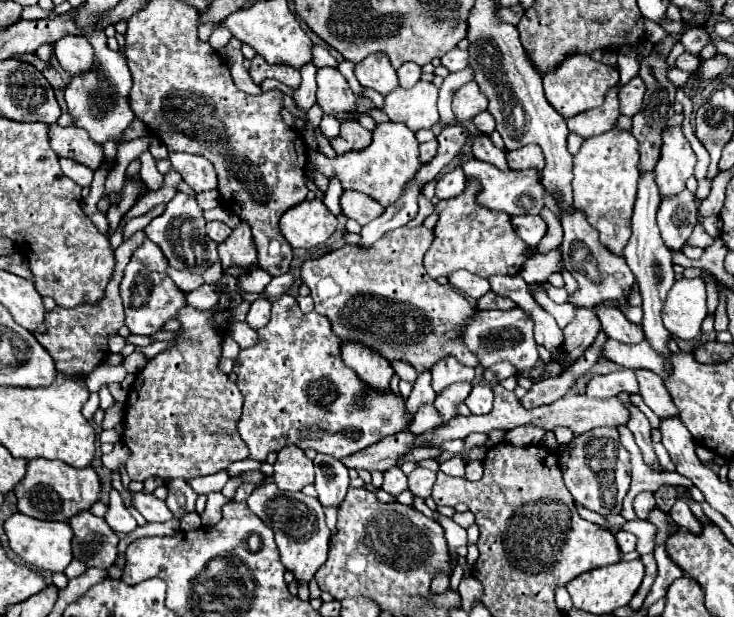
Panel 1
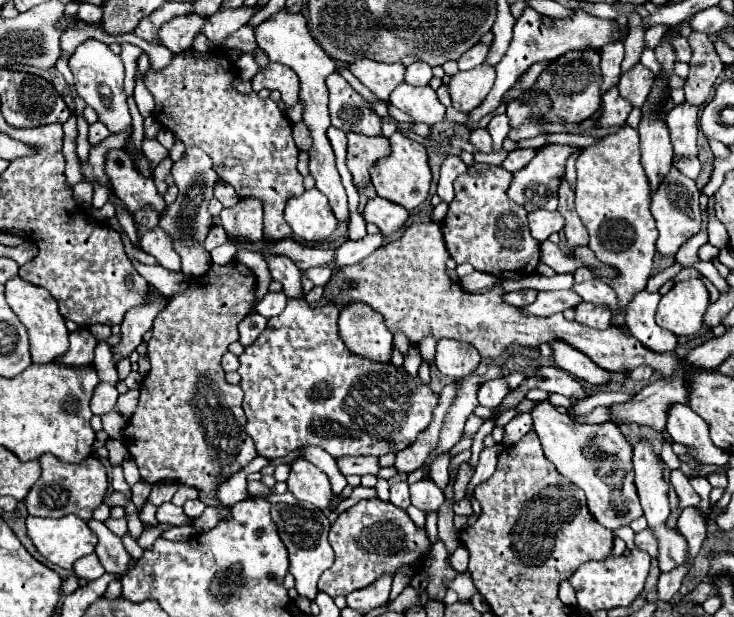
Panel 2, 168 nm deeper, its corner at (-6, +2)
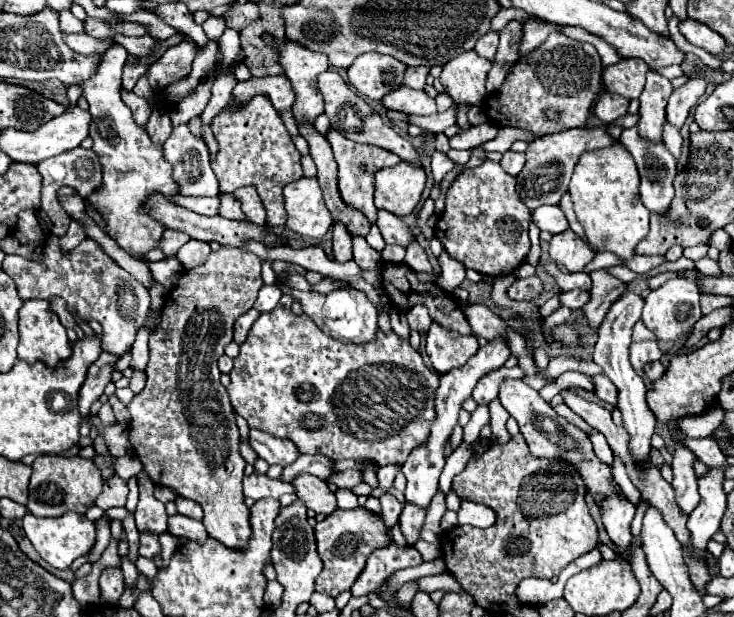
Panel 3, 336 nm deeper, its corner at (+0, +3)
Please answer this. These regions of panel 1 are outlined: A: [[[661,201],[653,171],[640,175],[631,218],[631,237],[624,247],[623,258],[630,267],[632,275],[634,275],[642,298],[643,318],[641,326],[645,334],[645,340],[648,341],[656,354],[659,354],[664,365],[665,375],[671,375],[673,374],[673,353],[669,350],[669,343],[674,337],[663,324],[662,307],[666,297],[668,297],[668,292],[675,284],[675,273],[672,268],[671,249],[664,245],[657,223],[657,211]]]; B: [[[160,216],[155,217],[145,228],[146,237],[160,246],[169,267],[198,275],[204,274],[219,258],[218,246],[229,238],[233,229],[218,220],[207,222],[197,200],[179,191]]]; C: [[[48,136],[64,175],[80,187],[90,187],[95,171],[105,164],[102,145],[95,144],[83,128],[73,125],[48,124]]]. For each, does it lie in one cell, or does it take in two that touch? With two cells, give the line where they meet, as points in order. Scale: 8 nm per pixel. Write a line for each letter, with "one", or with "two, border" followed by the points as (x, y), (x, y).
A: one
B: two, border (207, 222), (205, 232), (219, 244)
C: two, border (59, 157), (71, 157), (94, 171)

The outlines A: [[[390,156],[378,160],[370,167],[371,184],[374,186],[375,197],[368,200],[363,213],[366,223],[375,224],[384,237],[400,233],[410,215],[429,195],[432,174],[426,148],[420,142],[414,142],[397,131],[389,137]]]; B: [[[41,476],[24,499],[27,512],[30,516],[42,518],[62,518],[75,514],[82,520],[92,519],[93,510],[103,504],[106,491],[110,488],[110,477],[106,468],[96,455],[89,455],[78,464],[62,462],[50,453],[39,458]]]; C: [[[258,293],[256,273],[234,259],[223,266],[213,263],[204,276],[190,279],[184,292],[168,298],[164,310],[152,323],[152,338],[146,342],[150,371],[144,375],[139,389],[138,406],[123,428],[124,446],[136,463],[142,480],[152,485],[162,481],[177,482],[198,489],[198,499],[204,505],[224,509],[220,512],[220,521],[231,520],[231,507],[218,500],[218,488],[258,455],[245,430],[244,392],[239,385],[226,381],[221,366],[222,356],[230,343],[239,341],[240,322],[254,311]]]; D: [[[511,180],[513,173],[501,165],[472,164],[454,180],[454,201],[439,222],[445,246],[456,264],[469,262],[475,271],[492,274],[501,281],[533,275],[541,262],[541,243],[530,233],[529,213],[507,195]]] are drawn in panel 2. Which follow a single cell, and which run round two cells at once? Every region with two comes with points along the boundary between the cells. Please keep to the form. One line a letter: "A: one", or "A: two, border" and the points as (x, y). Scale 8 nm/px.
A: two, border (375, 195), (402, 205), (411, 214)
B: one
C: one
D: one

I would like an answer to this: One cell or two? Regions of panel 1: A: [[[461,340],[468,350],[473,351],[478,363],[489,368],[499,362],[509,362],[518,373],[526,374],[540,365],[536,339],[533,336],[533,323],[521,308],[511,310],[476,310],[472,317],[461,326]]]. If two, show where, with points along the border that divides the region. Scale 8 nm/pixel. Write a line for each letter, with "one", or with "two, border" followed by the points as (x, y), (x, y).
A: one

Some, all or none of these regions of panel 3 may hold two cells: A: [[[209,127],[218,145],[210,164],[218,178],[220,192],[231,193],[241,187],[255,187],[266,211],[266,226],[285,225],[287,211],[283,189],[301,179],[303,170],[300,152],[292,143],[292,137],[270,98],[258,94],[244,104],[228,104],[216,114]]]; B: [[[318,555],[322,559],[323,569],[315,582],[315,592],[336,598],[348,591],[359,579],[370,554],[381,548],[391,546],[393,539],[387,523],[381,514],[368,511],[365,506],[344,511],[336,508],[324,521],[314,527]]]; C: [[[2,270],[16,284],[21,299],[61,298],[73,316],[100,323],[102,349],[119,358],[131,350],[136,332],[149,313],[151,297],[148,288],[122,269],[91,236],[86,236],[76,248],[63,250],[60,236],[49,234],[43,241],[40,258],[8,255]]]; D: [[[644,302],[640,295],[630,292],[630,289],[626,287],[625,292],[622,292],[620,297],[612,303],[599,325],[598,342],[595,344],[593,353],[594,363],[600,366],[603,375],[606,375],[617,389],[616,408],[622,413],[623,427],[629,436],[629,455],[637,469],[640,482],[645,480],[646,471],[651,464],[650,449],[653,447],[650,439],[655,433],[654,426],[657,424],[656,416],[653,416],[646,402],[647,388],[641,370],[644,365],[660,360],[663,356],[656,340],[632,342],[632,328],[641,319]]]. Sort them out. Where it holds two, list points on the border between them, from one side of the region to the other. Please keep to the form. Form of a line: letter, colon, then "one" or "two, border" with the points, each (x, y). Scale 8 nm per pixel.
A: one
B: one
C: one
D: two, border (631, 341), (628, 347), (629, 362), (642, 376)

